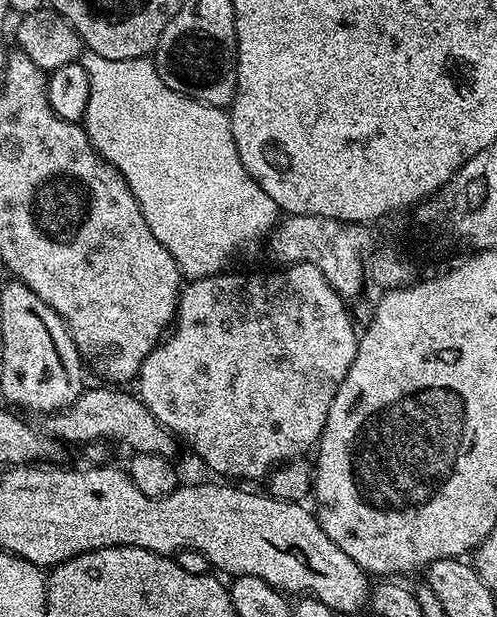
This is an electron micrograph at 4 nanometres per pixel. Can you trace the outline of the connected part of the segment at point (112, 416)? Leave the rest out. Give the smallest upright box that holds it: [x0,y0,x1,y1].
[43,387,179,458]

